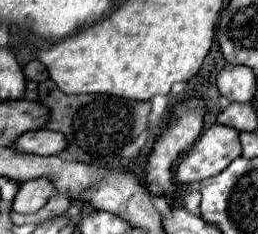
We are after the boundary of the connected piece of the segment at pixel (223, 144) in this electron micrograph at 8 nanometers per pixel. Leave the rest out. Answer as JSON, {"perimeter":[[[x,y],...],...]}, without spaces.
{"perimeter":[[[212,125],[194,147],[180,157],[176,169],[178,183],[194,183],[206,177],[214,177],[224,171],[236,157],[242,155],[238,131],[226,125]]]}

